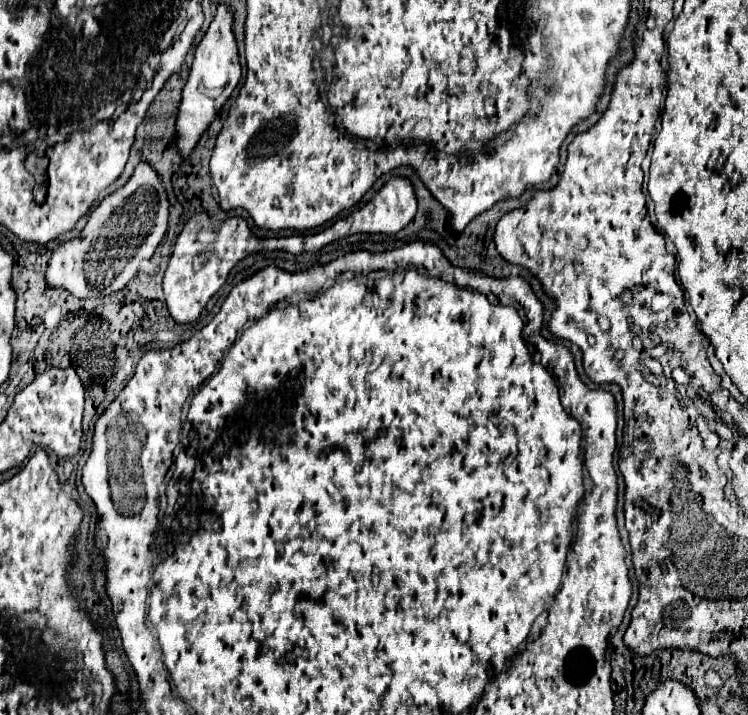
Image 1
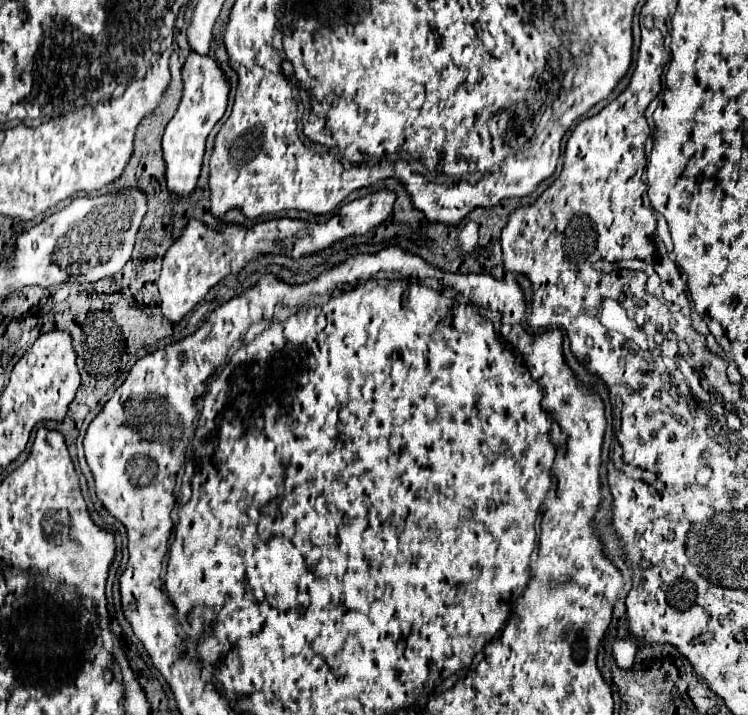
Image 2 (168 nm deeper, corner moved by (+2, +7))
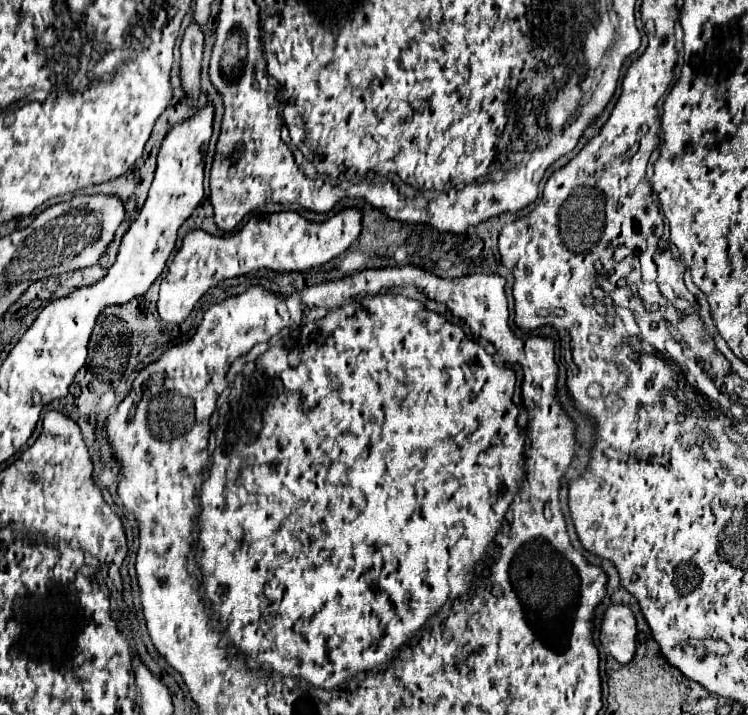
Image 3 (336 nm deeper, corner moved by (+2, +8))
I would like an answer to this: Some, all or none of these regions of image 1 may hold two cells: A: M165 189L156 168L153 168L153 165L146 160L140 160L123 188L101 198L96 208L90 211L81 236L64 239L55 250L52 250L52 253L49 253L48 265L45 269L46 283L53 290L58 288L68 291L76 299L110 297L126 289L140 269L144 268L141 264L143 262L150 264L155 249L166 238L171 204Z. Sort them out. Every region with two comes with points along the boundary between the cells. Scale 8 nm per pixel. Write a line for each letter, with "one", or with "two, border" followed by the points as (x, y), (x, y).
A: one

